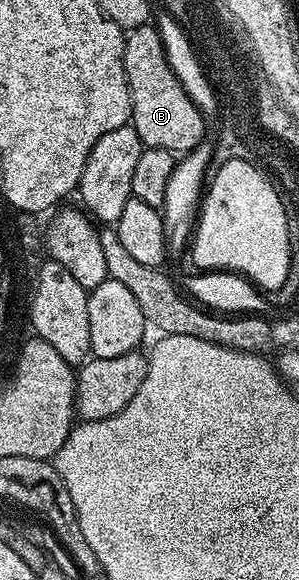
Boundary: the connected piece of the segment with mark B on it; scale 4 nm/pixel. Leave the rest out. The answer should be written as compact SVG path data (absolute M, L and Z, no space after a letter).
M155 24L127 30L124 38L124 70L132 104L130 123L138 131L142 144L149 149L165 149L177 155L200 148L200 141L205 135L205 114L183 89L178 75L174 75Z

